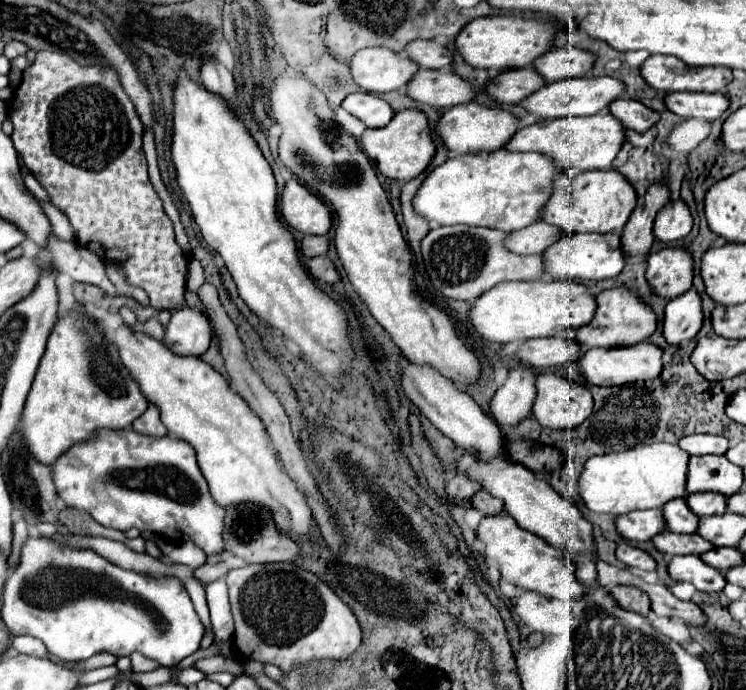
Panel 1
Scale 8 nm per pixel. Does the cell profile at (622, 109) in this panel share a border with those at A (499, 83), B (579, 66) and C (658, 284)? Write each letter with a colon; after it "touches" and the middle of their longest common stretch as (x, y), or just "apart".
A: apart
B: apart
C: apart

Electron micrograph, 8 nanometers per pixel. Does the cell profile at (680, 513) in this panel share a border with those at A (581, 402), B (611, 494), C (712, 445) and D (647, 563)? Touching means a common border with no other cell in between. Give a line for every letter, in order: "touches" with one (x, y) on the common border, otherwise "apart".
A: apart
B: touches (670, 499)
C: apart
D: apart

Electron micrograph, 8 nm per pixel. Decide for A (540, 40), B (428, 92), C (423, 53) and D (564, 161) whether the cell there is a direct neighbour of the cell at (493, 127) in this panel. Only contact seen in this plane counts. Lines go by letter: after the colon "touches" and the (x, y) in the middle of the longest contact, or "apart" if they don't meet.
A: apart
B: touches (456, 105)
C: apart
D: touches (511, 137)

